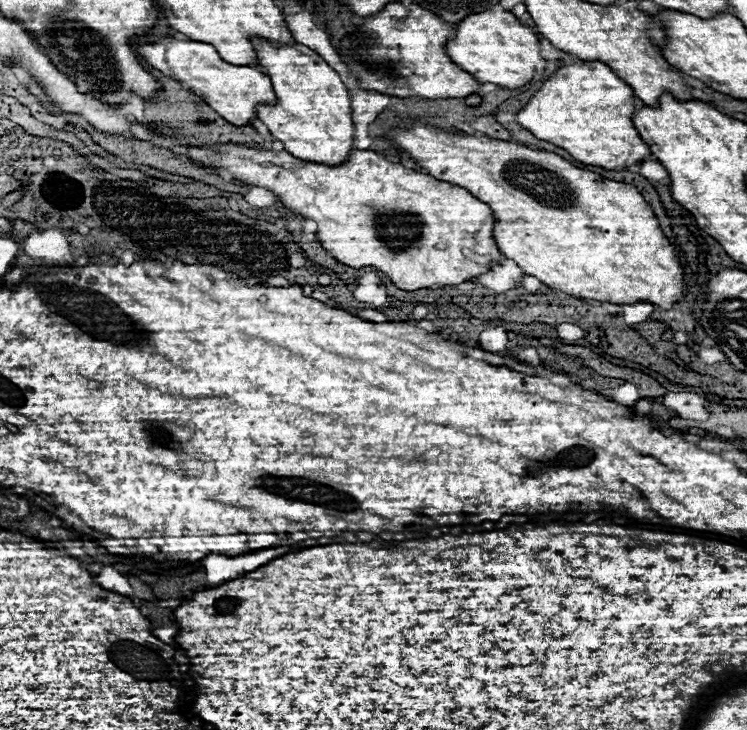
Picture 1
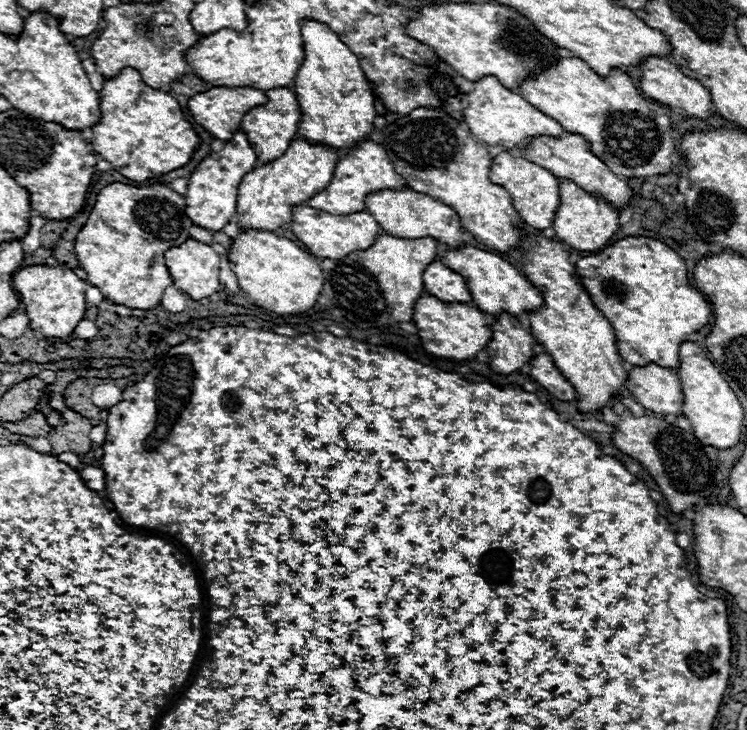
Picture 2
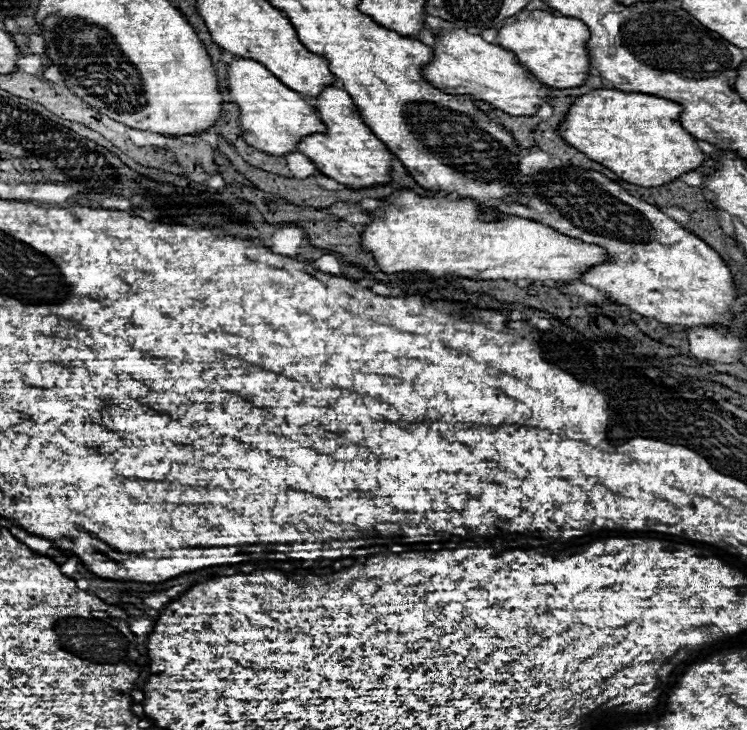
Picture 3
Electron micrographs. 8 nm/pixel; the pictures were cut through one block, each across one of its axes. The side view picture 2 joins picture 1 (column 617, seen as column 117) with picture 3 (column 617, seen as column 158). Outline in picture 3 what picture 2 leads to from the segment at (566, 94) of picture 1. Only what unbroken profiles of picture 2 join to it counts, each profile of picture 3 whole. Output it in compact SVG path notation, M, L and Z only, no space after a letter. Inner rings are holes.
M592 90L580 96L570 108L560 126L560 134L570 146L604 164L622 180L646 188L664 186L698 170L708 158L682 128L680 114L680 104L652 94Z

